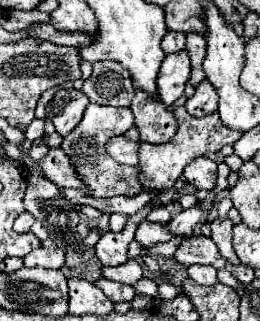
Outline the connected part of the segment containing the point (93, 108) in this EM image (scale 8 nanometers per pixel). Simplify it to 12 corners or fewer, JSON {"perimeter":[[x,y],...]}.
{"perimeter":[[92,102],[62,150],[94,198],[142,192],[136,166],[104,152],[130,108]]}

